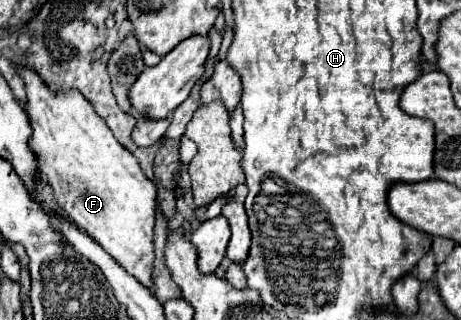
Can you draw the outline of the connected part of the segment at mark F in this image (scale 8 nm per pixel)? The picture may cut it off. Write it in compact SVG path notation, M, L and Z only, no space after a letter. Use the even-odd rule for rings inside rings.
M17 67L17 73L25 83L25 113L33 129L29 147L35 153L41 177L53 187L57 203L129 275L151 287L157 187L143 175L135 155L117 143L81 91L51 91L29 67Z

